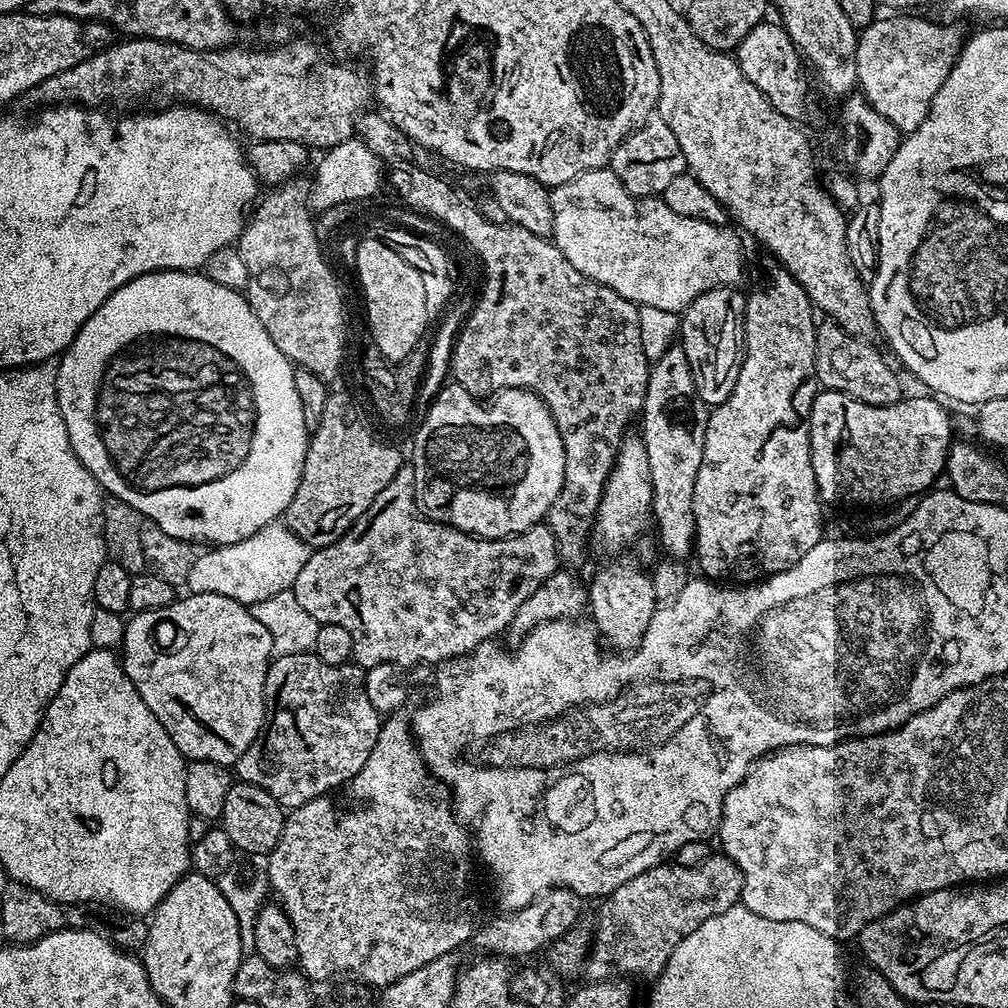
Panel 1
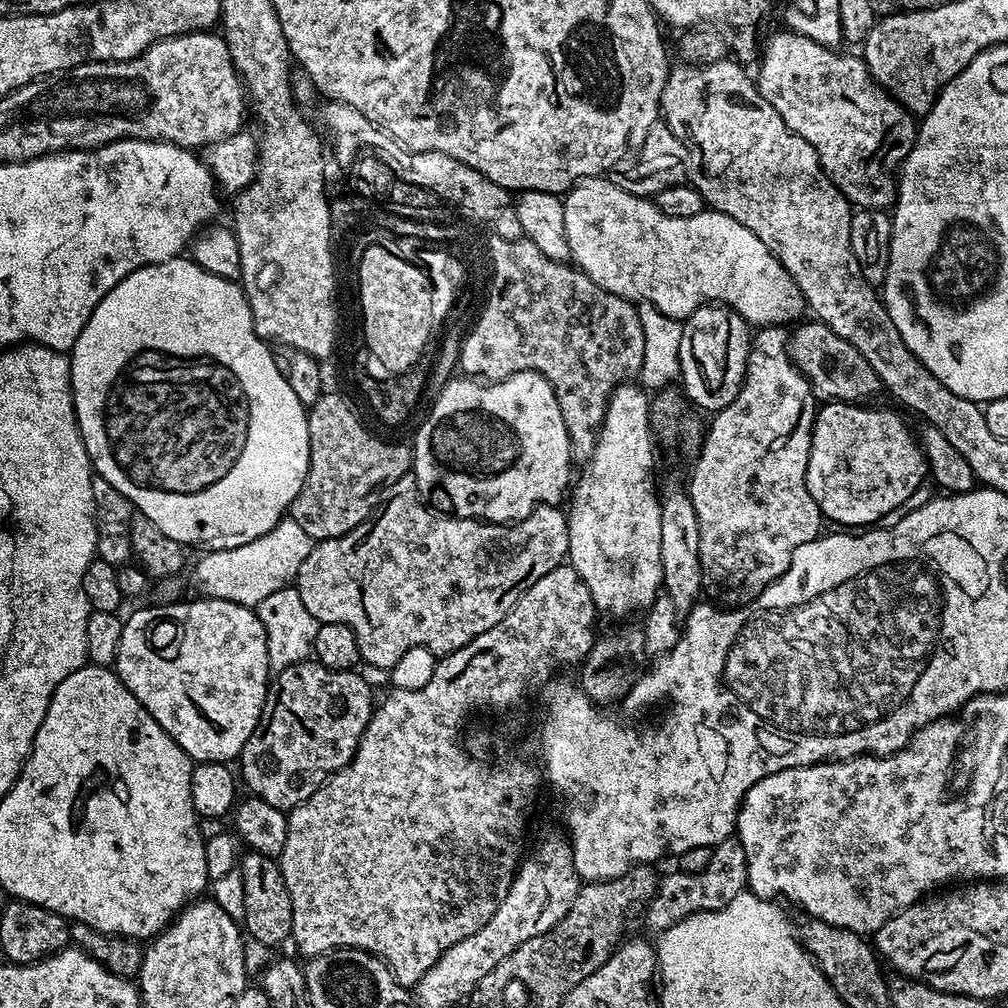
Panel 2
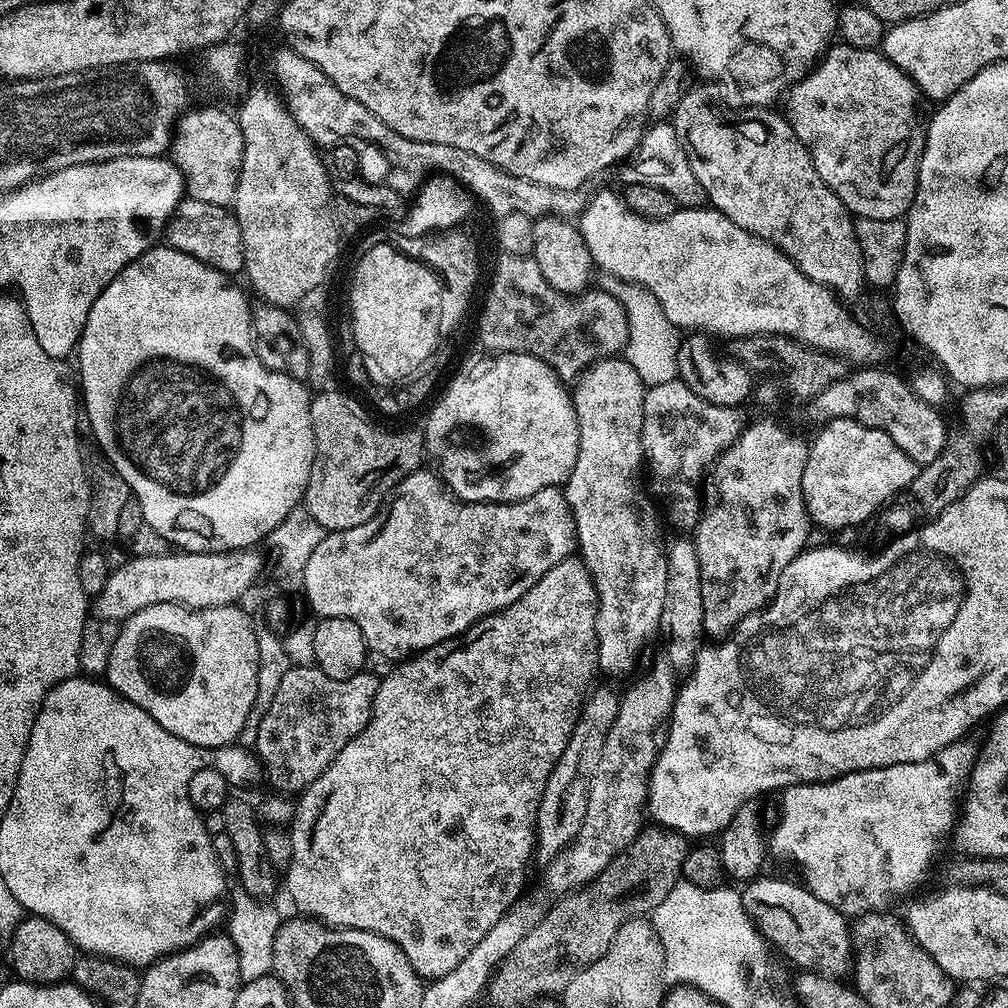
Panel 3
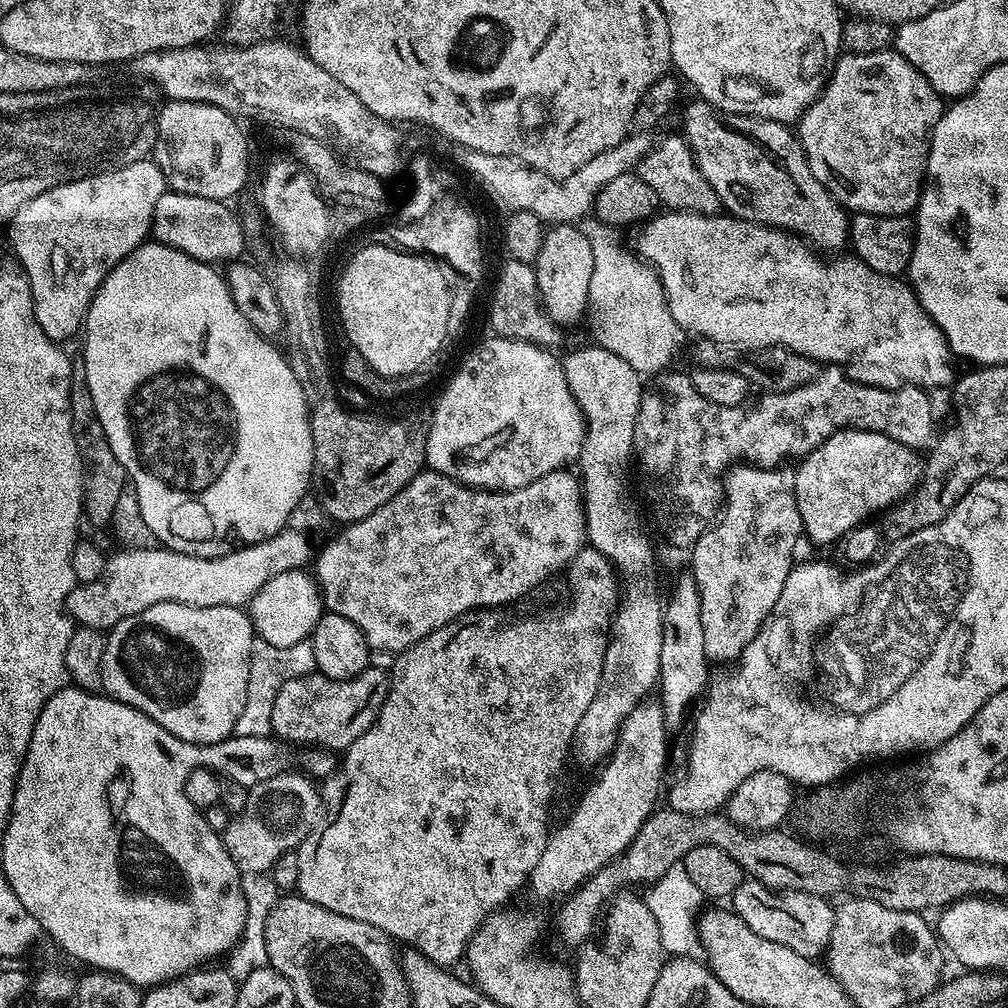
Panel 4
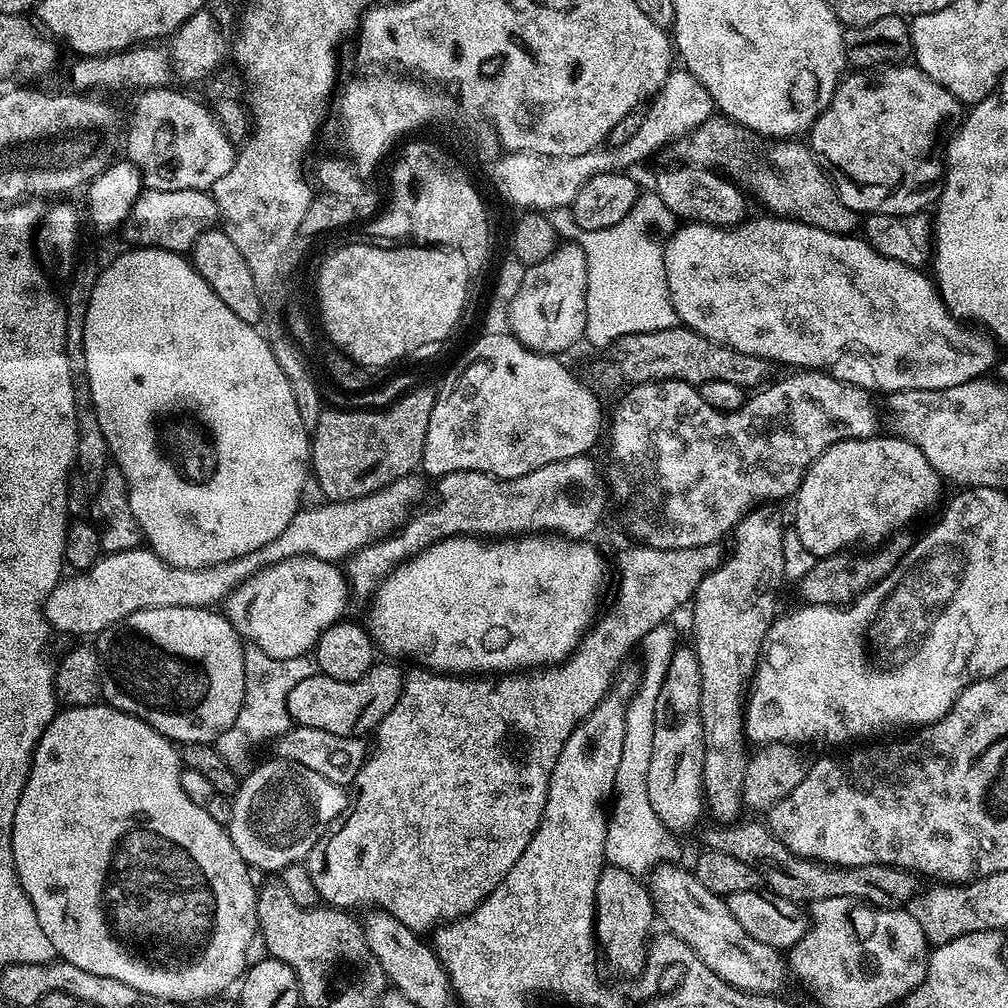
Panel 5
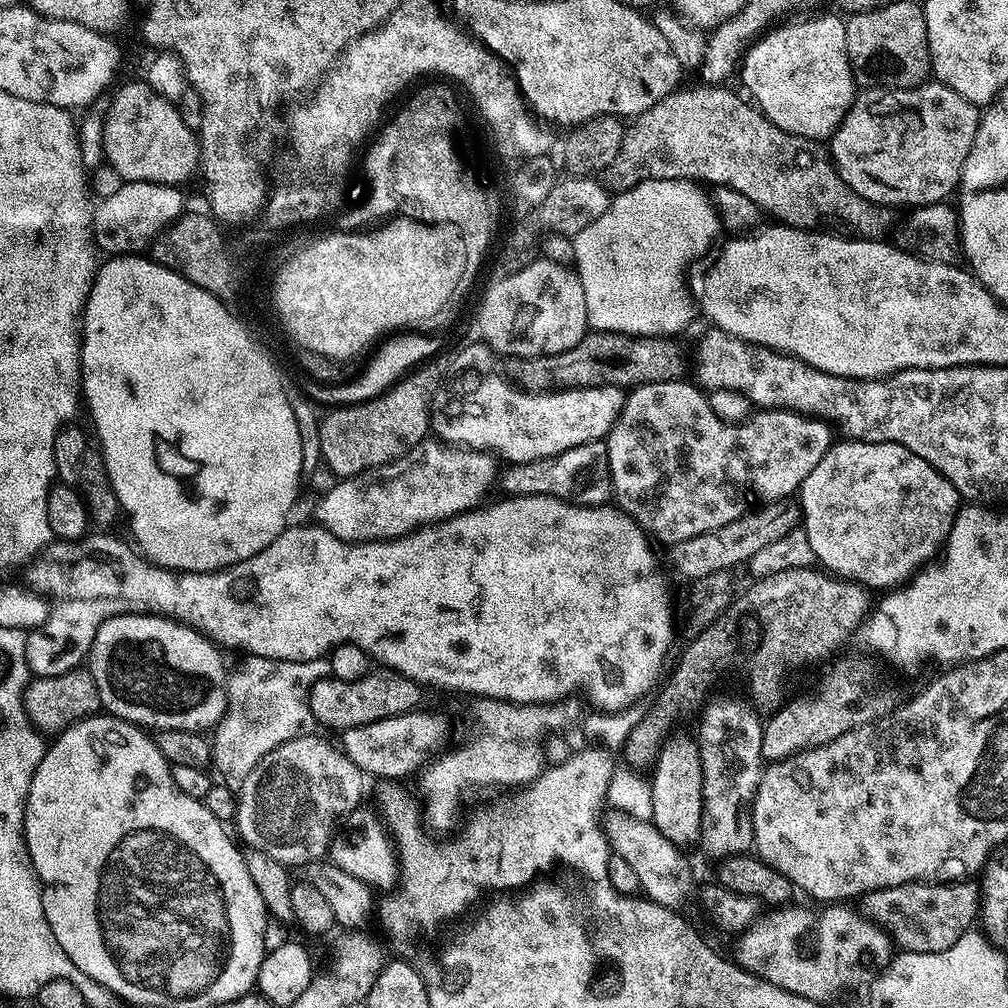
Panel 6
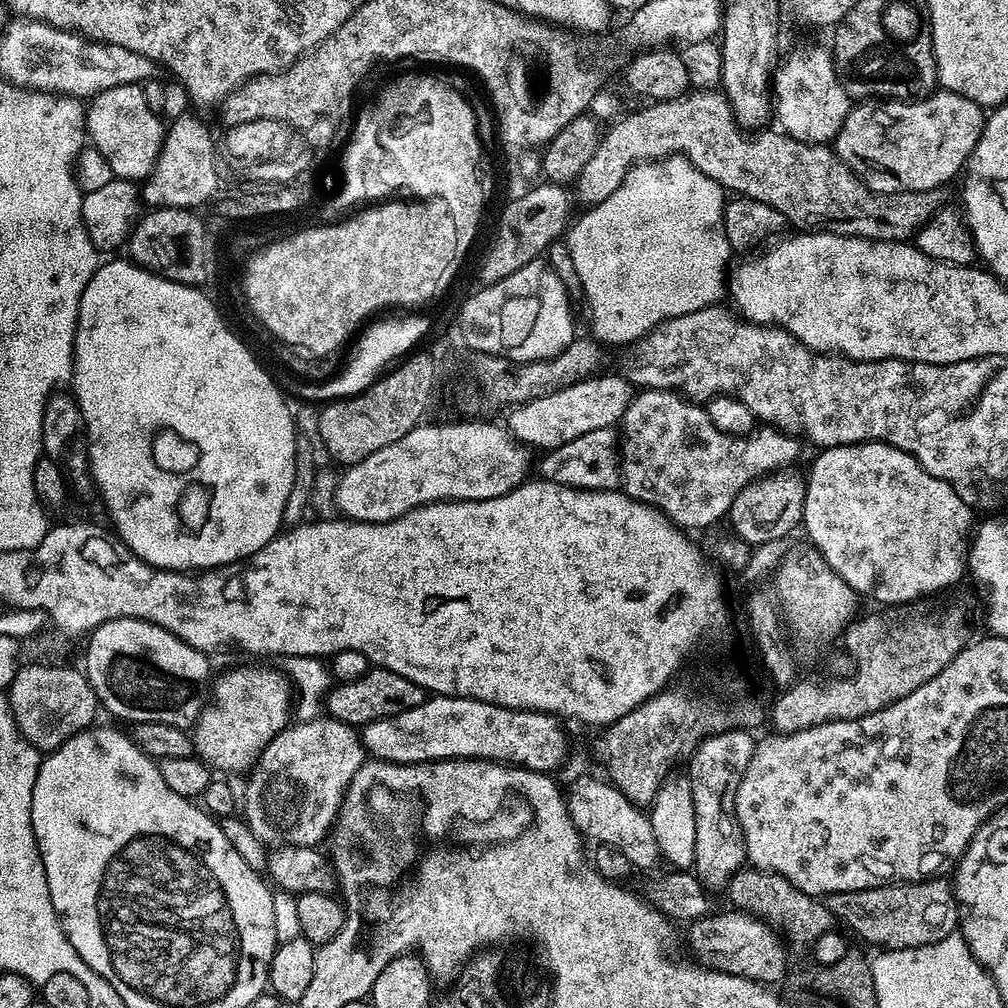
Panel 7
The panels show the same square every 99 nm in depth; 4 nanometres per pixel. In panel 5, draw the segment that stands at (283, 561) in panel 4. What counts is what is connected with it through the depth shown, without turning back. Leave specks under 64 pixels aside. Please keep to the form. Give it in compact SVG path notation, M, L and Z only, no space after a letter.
M416 474L403 476L390 482L390 486L357 500L334 500L313 508L301 507L294 518L290 518L290 526L286 526L274 542L266 542L266 546L242 558L209 568L179 568L167 564L161 556L144 546L101 555L100 561L87 572L68 574L61 579L46 598L44 617L57 633L69 632L72 636L80 636L76 638L88 638L91 632L104 632L138 610L212 608L239 584L286 558L313 556L333 562L347 561L360 548L391 536L412 515L412 503L424 492L424 484L418 477Z

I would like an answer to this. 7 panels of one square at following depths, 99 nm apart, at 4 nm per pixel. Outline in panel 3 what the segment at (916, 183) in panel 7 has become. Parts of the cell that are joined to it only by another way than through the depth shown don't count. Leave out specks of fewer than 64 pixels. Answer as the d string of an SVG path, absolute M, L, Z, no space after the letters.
M840 42L829 47L807 76L797 80L783 97L783 115L788 125L812 155L814 170L822 174L822 182L838 194L838 198L856 218L899 220L907 217L914 202L918 166L926 142L926 112L920 109L919 88L905 72L894 66L883 51L855 48Z

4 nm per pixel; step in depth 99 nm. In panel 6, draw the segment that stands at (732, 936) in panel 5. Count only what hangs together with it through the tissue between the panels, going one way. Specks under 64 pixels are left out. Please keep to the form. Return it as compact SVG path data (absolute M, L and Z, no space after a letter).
M609 811L604 821L604 833L608 835L611 851L626 858L638 874L640 892L647 899L673 910L679 909L692 896L692 868L681 849L659 832L656 825L645 820L635 820L617 811Z

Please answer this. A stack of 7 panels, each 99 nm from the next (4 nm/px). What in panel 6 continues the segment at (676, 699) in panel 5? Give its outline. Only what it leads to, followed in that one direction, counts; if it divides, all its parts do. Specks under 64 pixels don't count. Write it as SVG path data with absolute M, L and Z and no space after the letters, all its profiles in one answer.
M676 732L665 735L660 751L656 753L650 783L652 786L653 814L651 823L663 836L670 838L670 842L677 846L684 844L695 845L700 839L700 827L702 826L702 758L700 746L695 735L687 736L684 732Z

